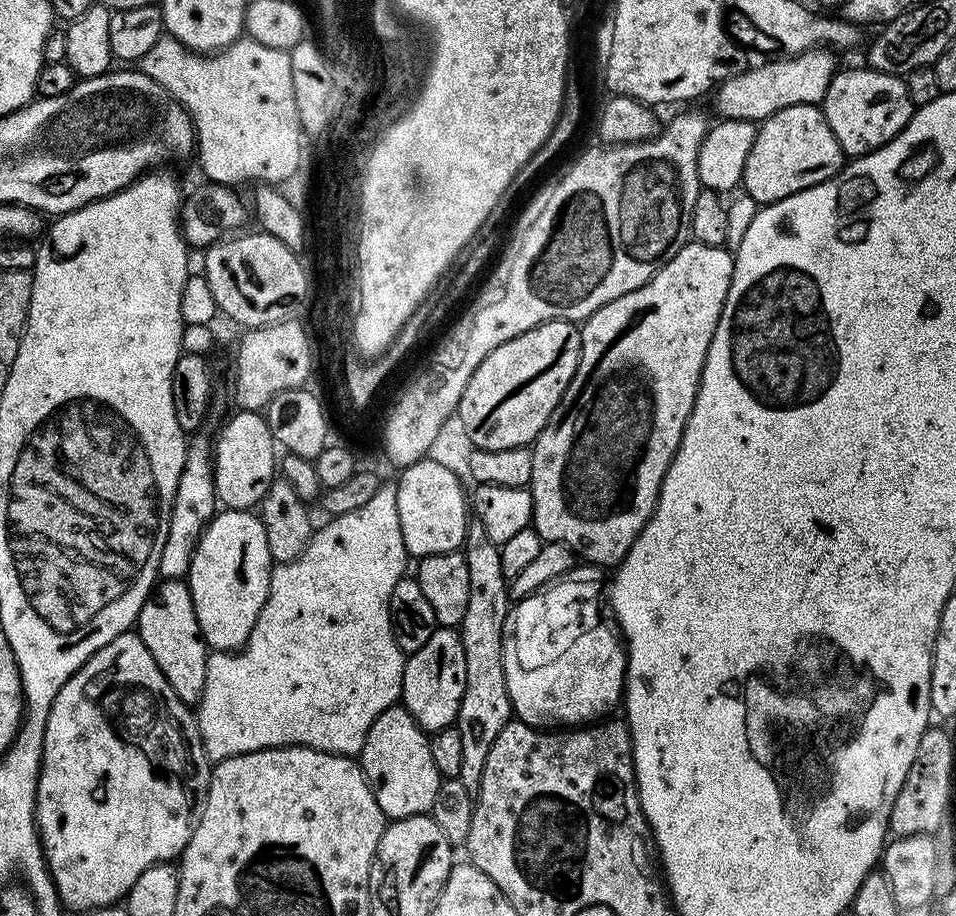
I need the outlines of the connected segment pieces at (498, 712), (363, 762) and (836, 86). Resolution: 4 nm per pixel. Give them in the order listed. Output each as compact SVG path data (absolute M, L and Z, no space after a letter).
M469 523L462 551L466 558L466 570L470 570L470 602L466 605L466 618L462 618L458 629L462 650L466 650L466 690L462 694L462 706L454 727L458 734L462 734L462 770L458 779L468 788L476 790L486 770L487 755L494 746L494 740L514 716L510 694L506 690L502 642L510 607L510 584L502 574L499 547L490 542L490 537L480 524Z
M403 706L382 710L374 718L374 726L370 726L358 754L358 763L389 821L431 813L442 777L438 766L434 766L434 754L430 754L429 733L414 722Z
M861 66L849 72L837 71L832 77L822 101L824 117L838 138L845 157L865 156L893 140L910 122L914 105L911 102L905 81L899 76L876 72Z

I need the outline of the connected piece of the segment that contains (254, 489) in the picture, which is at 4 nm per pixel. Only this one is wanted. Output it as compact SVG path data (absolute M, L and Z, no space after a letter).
M237 411L237 416L232 416L224 424L224 429L216 436L216 452L214 448L214 463L212 466L212 481L216 487L216 499L225 509L228 510L252 510L259 505L260 501L264 499L265 494L268 493L268 488L272 484L274 477L278 472L278 445L274 439L273 425L269 424L267 419L259 411Z

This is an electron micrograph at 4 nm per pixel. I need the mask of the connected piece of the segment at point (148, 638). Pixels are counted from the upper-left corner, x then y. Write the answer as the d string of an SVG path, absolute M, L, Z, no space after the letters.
M183 579L164 580L155 589L154 598L150 598L142 606L134 628L142 638L146 650L150 650L150 658L158 662L158 670L162 670L166 682L170 682L170 690L178 694L183 704L199 705L202 690L206 686L206 662L210 649L200 635L187 583Z

